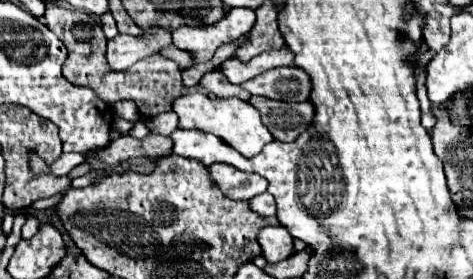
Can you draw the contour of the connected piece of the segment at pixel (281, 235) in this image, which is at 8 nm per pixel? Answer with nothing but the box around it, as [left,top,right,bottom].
[258,225,292,263]

